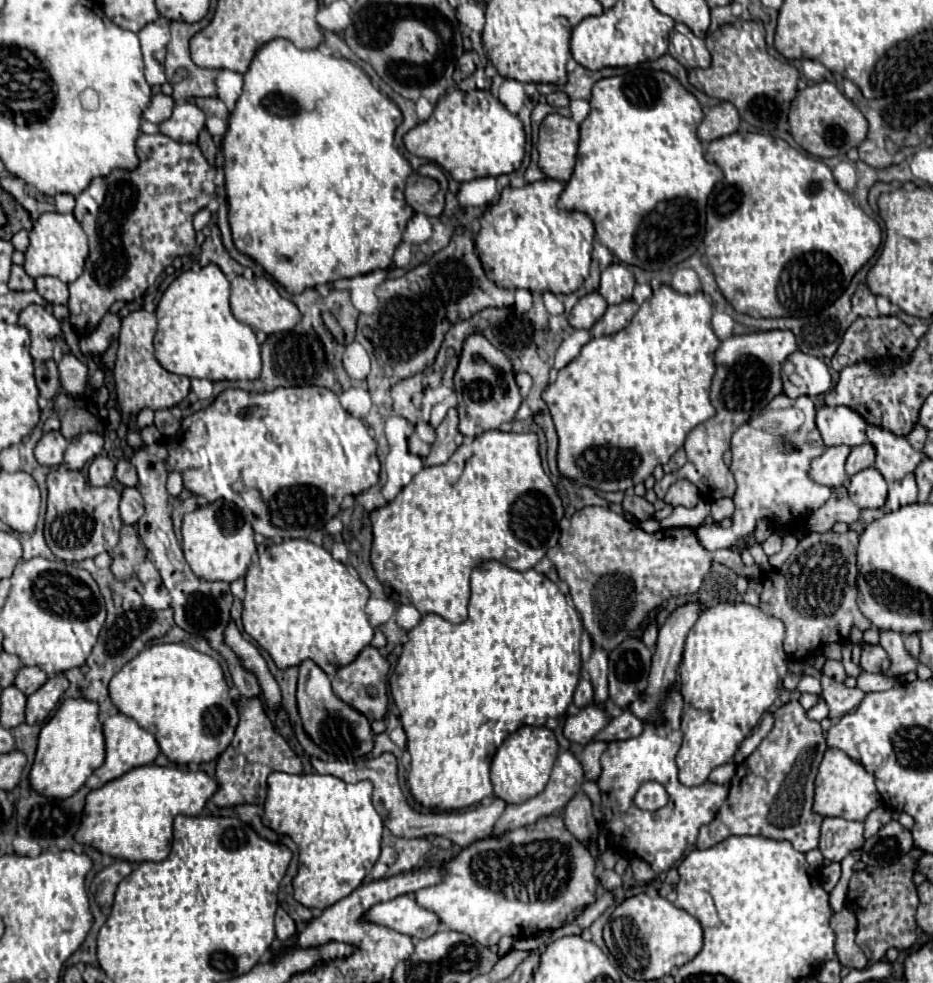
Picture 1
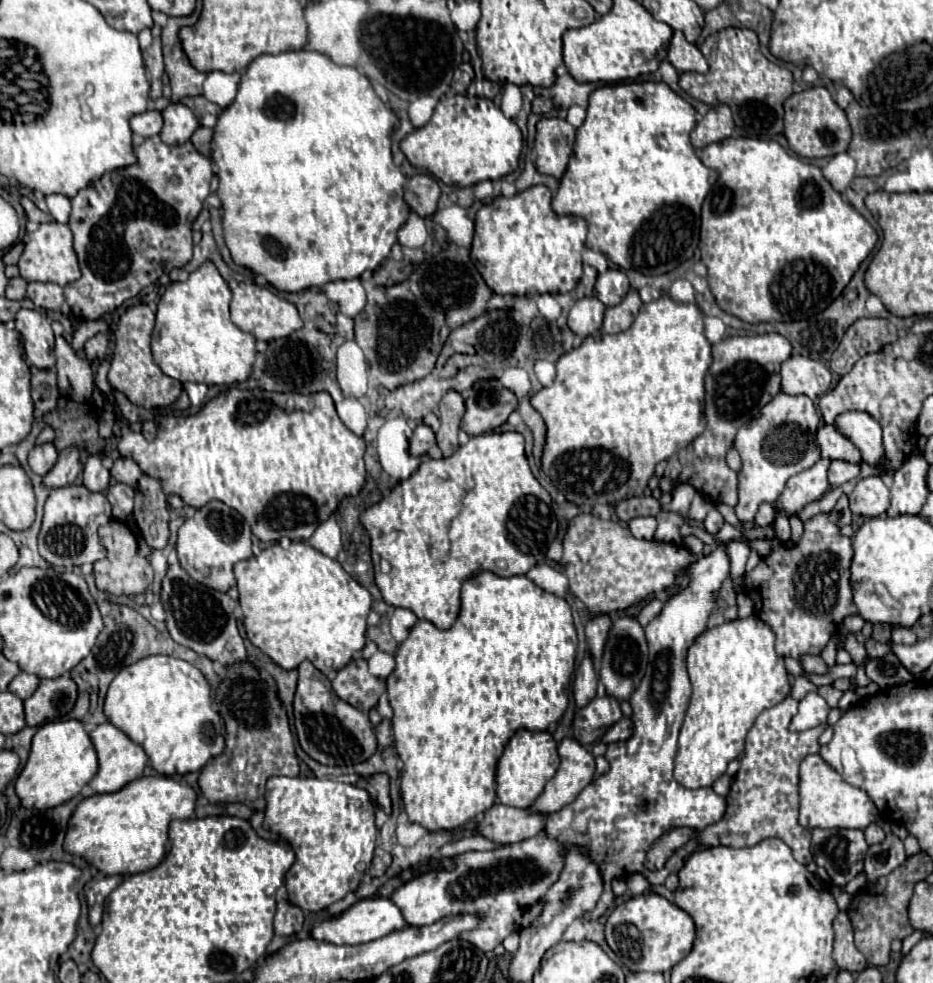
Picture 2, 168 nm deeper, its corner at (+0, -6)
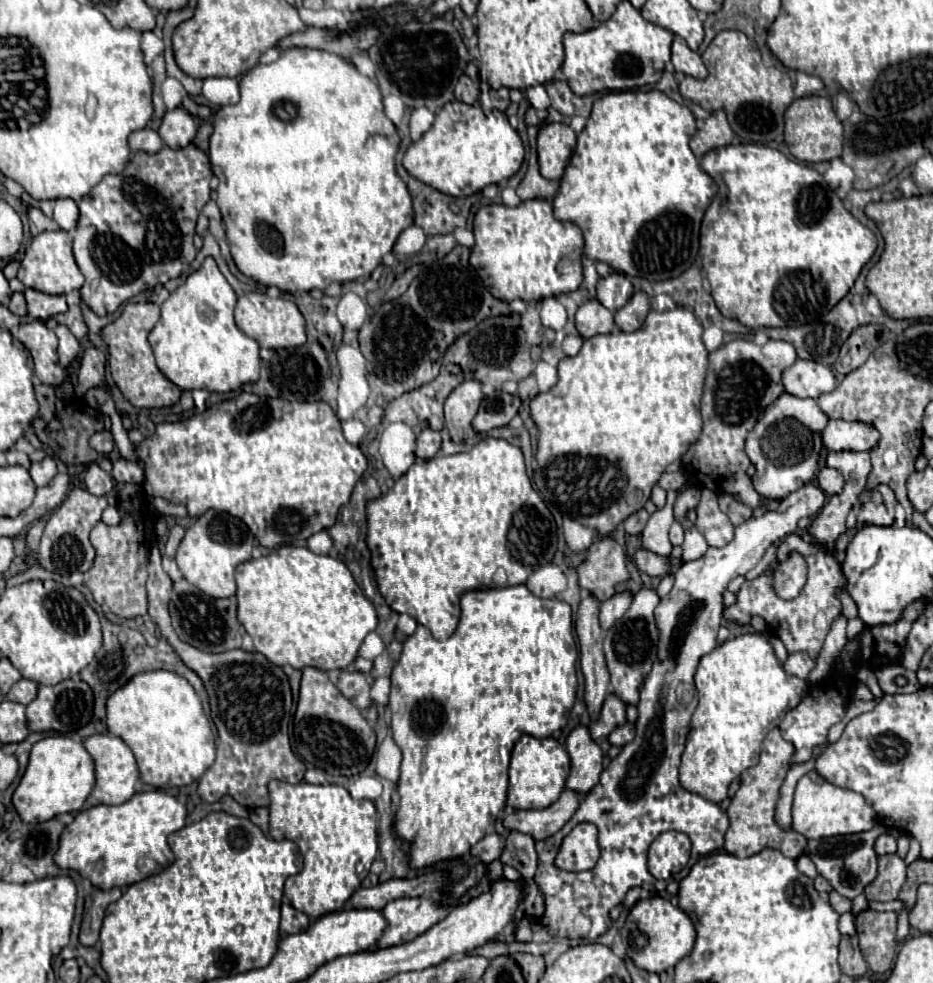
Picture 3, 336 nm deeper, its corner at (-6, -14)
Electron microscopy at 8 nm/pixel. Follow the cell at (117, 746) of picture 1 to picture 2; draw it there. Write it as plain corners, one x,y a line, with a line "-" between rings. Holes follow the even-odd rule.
103,723
99,725
95,731
89,733
91,741
97,749
97,757
99,757
99,771
97,775
91,779
89,787
95,793
113,793
119,791
123,785
139,779
143,775
143,769
147,765
147,753
141,745
137,745
135,741
131,741
131,737
127,733
123,733
121,729
117,729
113,723

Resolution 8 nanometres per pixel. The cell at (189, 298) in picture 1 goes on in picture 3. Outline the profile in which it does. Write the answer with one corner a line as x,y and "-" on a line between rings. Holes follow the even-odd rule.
207,257
203,265
163,301
161,317
149,333
149,343
157,367
179,389
225,393
259,379
259,345
237,329
233,321
236,303
237,295
213,257

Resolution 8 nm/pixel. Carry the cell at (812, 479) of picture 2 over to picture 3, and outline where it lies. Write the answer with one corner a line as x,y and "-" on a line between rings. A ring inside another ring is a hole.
807,483
783,497
779,509
751,517
749,521
737,525
735,539
729,545
721,549
709,547
703,557
683,563
677,569
673,589
655,609
659,627
659,653
641,689
641,701
637,705
639,717
635,723
637,737
621,749
609,767
603,769
599,783
585,795
579,809
565,823
565,827
555,835
537,841
539,867
533,879
545,899
545,911
539,923
551,937
577,939
577,917
583,915
591,921
585,937
595,941
611,927
607,913
621,903
631,887
643,887
645,891
653,893
655,877
647,869
647,851
661,833
671,829
681,831
691,839
691,859
685,871
689,871
697,859
723,847
723,835
729,827
727,813
723,813
717,803
685,791
677,777
689,723
697,707
693,675
699,659
717,647
717,629
723,619
721,593
727,589
727,583
753,569
761,561
767,547
787,537
789,533
795,533
795,523
801,517
815,517
823,503
825,493
819,487
-
583,821
593,823
599,831
599,861
589,871
559,871
553,865
555,853
563,837

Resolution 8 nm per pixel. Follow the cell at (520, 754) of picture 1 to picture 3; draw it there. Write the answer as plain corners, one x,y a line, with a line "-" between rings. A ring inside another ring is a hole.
523,735
513,751
511,751
511,767
509,767
509,797
507,805
515,809
545,809
565,789
565,779
569,775
569,753
565,751
559,741
547,737
547,739
535,739
531,735

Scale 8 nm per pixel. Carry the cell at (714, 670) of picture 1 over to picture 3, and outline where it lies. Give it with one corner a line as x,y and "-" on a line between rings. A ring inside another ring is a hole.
745,633
715,647
699,661
695,685
699,691
699,705
693,713
691,731
681,757
679,781
683,789
697,793
711,803
721,803
727,797
729,783
759,761
759,751
765,735
775,729
781,723
783,715
803,699
803,695
807,693
807,681
795,679
783,671
783,665
777,661
769,637
765,633

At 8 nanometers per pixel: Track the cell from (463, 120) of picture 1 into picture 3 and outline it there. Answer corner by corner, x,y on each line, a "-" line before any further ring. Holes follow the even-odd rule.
449,101
437,111
431,129
409,145
403,167
409,175
445,195
469,197
491,183
505,183
519,171
523,157
523,143
503,112
496,110
487,117
481,107

